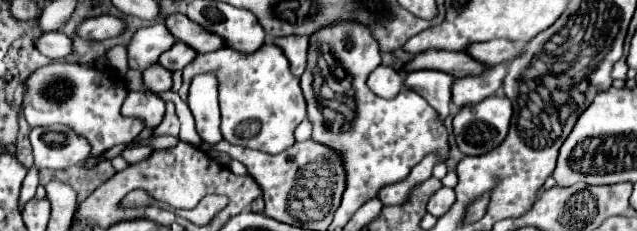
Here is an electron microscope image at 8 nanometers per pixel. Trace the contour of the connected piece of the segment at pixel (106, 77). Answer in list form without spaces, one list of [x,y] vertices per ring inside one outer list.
[[[55,60],[39,70],[35,70],[25,80],[25,100],[23,116],[29,126],[51,126],[65,124],[75,132],[83,134],[91,144],[91,156],[99,156],[115,144],[131,142],[145,128],[145,122],[139,118],[121,116],[121,106],[129,92],[125,82],[115,80],[115,72],[105,68],[99,70],[95,64],[83,66],[79,62]]]

